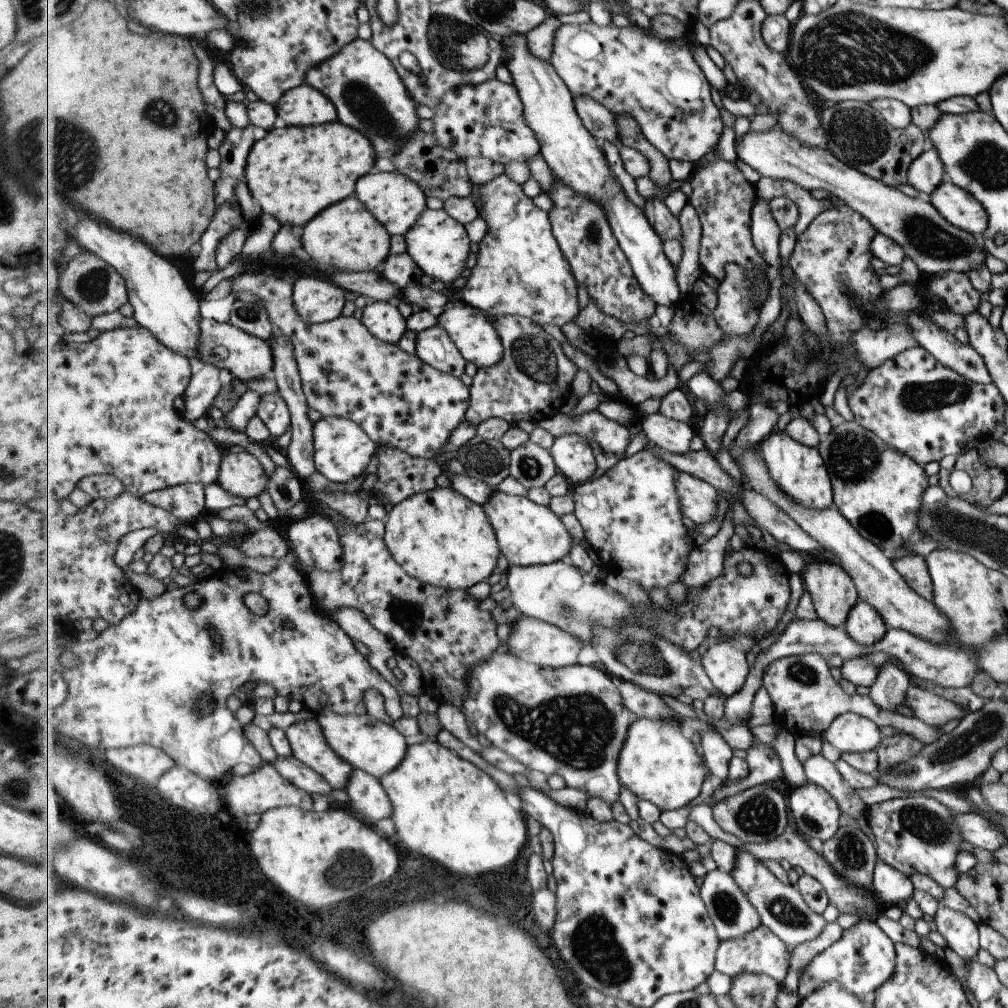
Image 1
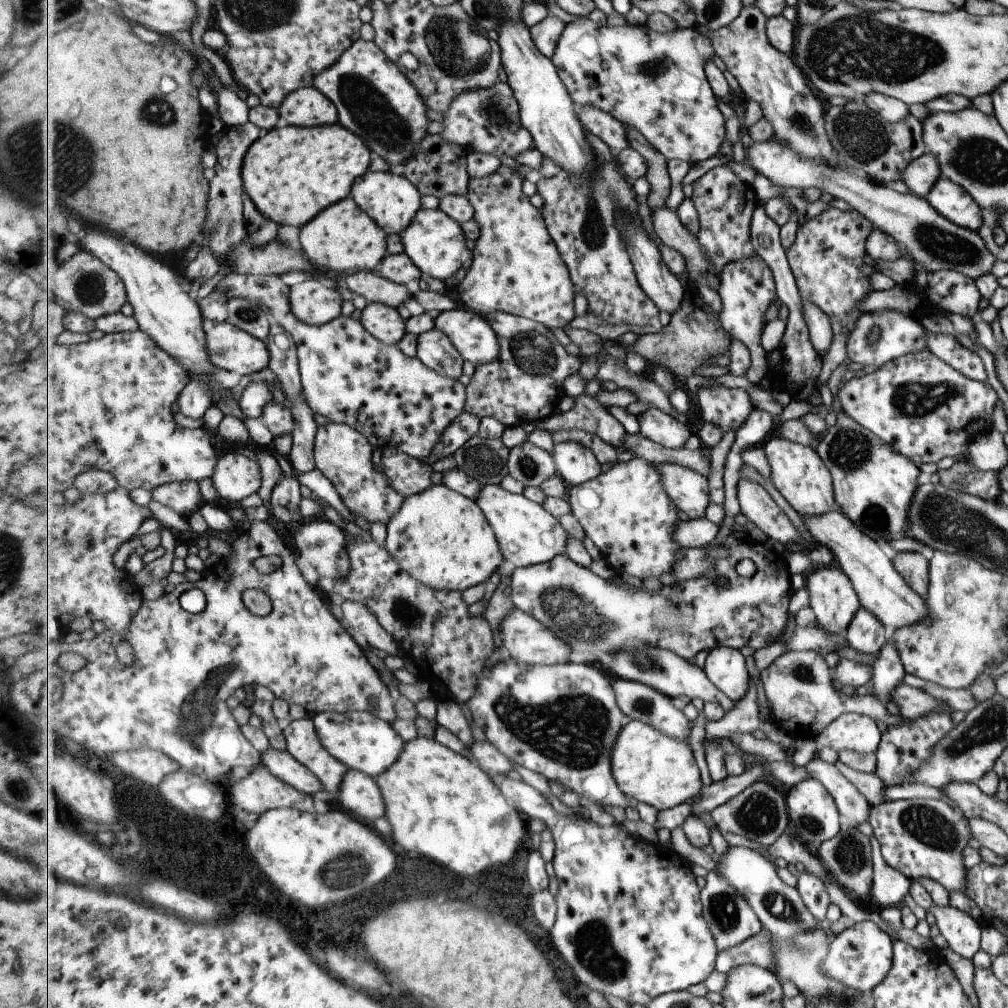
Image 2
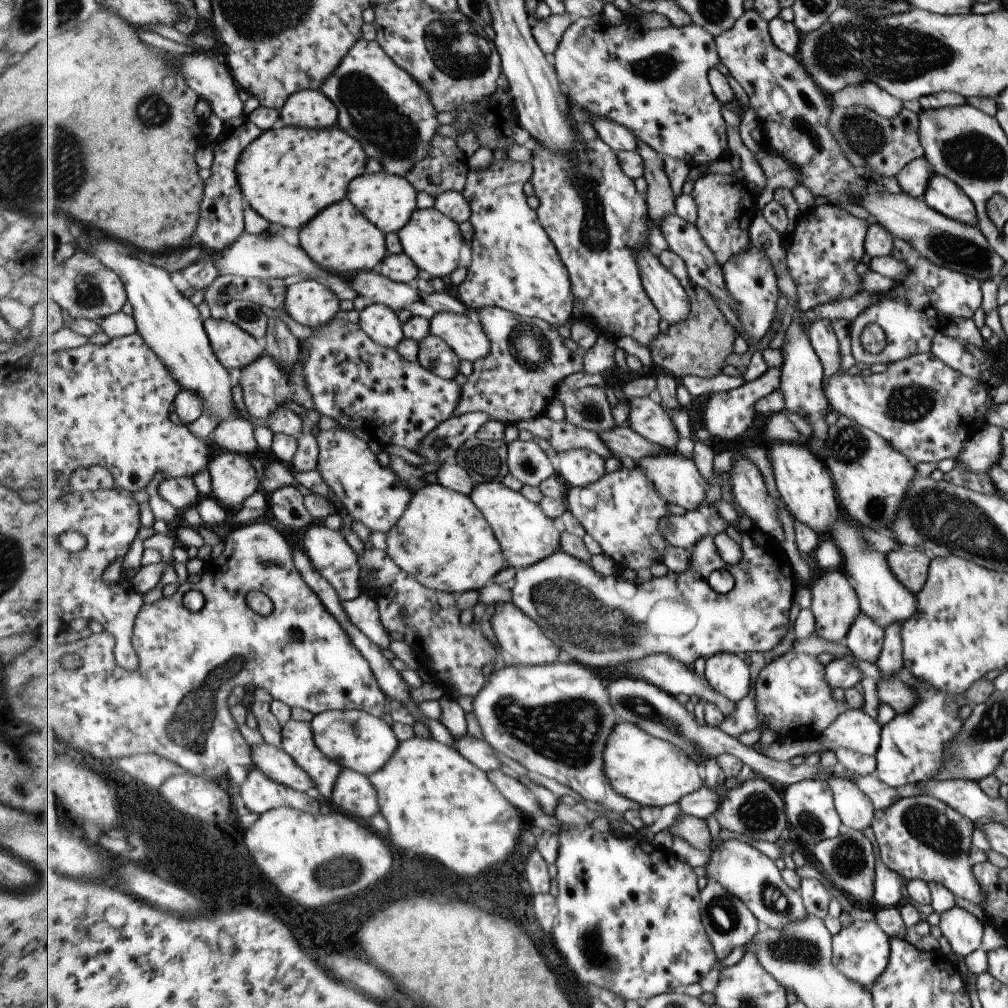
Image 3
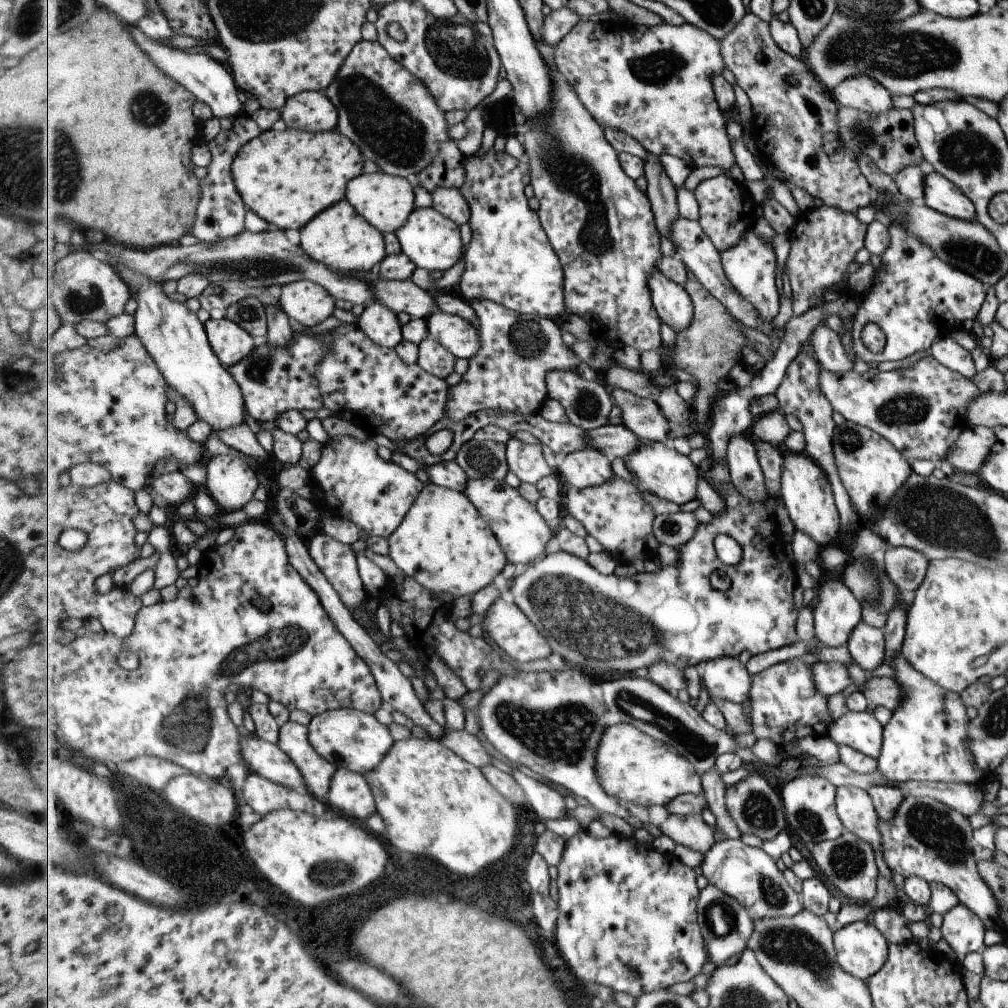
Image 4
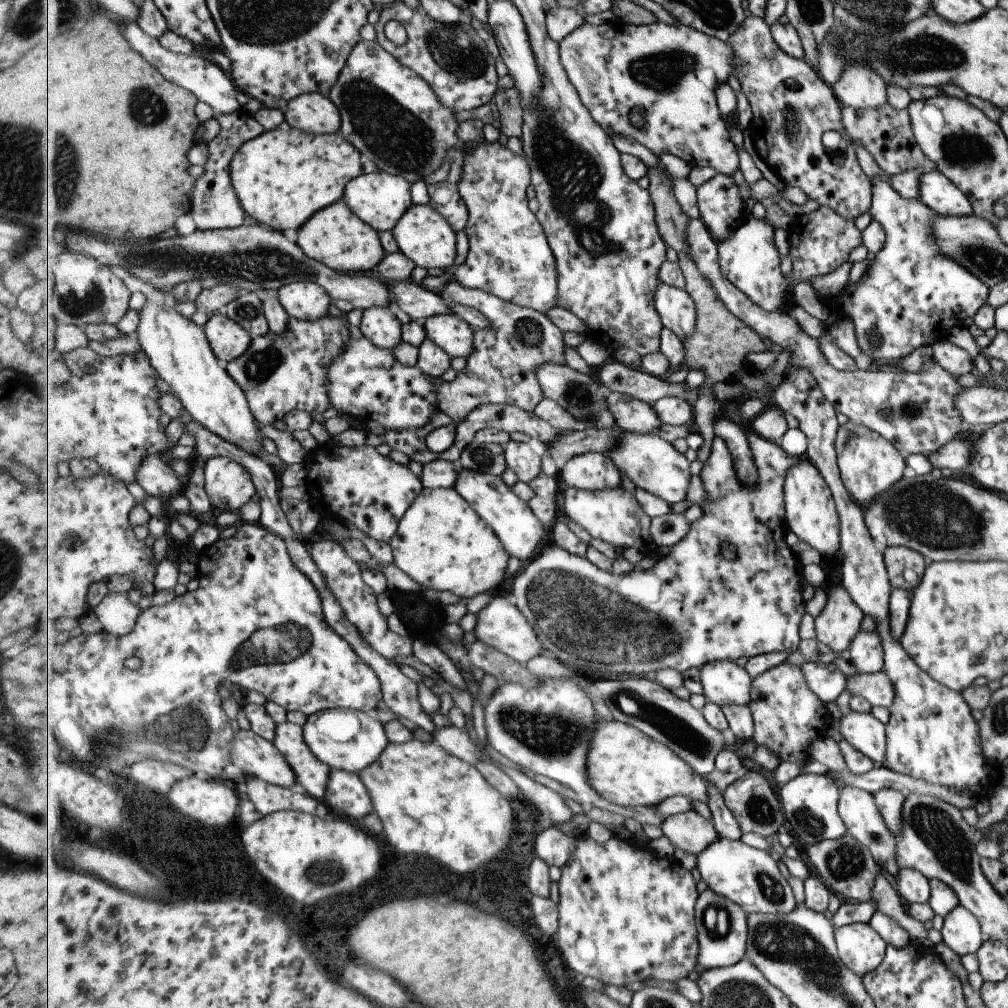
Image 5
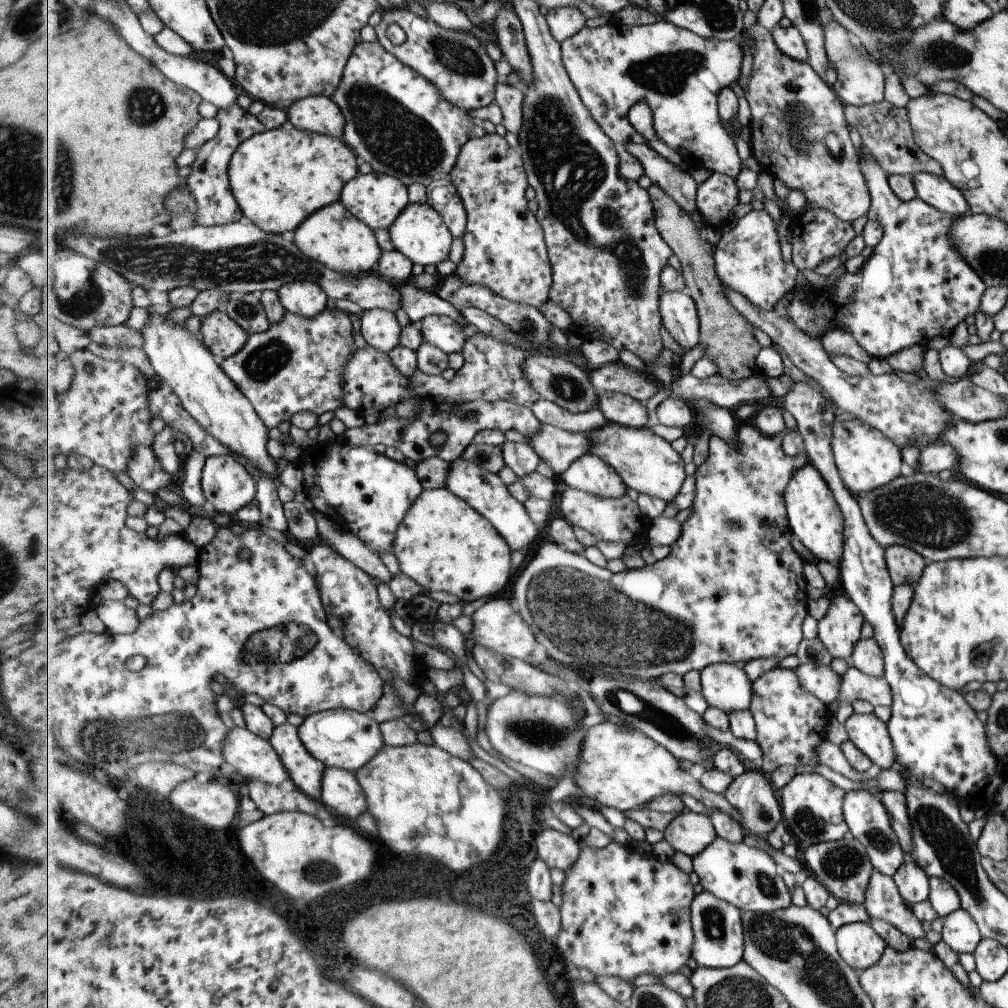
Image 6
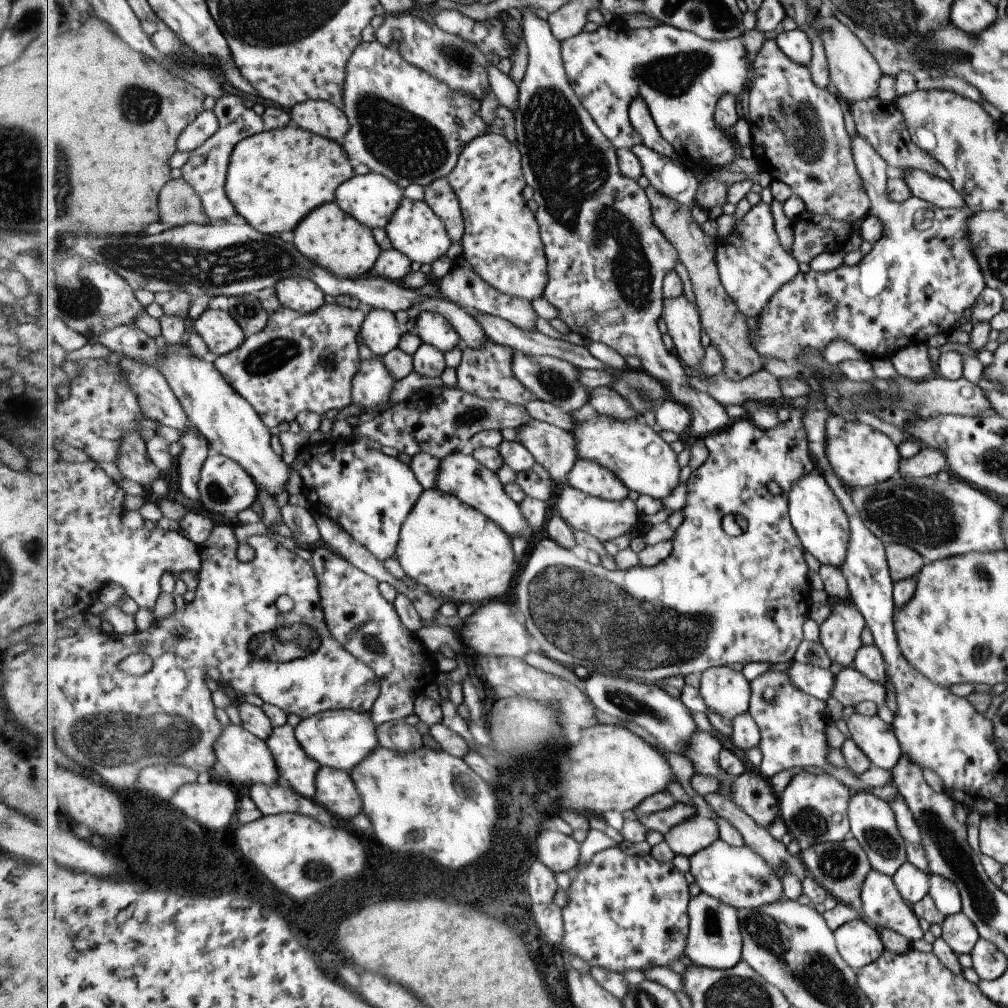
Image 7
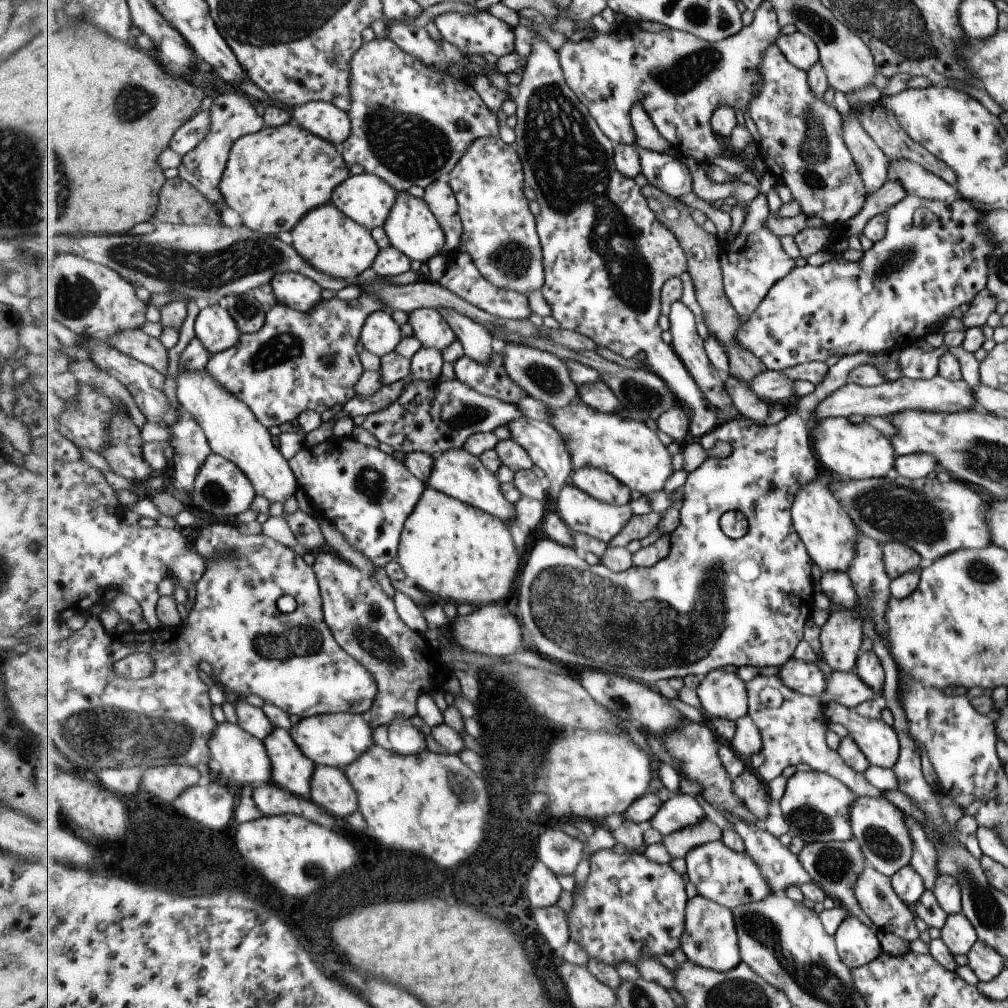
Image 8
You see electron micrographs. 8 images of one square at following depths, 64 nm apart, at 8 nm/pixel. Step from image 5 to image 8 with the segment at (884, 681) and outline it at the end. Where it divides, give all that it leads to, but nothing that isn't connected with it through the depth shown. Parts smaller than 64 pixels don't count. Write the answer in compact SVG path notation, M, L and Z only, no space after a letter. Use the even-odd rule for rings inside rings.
M829 671L825 680L825 690L821 694L821 701L836 702L851 708L869 700L880 701L881 696L881 691L873 690L871 686L865 685L865 682L861 682L851 672Z

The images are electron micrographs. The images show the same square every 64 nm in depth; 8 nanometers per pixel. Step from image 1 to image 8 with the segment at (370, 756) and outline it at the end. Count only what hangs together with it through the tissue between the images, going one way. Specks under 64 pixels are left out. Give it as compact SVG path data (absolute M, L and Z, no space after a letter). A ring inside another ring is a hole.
M334 713L307 717L290 728L303 753L317 765L344 769L375 746L373 726L361 714Z

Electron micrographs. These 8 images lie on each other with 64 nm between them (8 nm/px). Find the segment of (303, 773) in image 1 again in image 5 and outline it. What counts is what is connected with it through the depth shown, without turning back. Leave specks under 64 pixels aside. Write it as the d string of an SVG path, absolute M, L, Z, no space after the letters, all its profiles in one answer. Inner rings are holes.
M239 729L232 744L232 763L238 766L245 778L257 777L274 785L297 789L296 772L288 763L286 756L274 741L265 740L250 729Z

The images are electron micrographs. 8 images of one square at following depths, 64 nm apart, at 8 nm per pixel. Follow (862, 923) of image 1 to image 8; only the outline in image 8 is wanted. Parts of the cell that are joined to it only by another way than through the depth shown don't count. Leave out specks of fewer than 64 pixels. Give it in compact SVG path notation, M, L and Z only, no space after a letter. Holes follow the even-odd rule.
M850 915L842 920L833 937L841 961L851 970L872 962L882 953L877 935Z

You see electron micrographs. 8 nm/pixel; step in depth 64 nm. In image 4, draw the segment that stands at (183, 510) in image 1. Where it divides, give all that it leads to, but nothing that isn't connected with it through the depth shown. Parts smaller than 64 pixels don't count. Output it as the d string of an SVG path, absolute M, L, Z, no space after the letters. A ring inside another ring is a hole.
M181 470L158 475L151 474L146 486L173 506L191 500L195 494L195 485Z

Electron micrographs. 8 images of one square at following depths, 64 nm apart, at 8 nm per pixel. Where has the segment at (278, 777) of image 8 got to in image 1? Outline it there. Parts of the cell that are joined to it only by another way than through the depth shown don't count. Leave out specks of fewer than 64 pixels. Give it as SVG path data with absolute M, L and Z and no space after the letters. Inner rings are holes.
M317 718L295 721L285 733L291 754L321 773L335 790L347 788L355 769L332 749Z

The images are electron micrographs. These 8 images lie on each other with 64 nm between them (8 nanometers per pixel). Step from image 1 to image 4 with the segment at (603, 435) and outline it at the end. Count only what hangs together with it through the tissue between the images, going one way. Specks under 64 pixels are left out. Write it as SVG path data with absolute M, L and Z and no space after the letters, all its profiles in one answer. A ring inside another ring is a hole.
M552 370L546 378L549 398L558 400L564 407L570 422L585 431L593 430L609 424L609 414L613 410L611 392L608 387L596 381L584 380L576 371Z

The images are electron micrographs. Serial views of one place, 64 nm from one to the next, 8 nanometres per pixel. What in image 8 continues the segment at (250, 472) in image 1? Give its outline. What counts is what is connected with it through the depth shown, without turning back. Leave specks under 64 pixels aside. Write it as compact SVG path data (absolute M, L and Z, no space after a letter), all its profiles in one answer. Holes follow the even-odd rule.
M212 453L197 476L194 492L190 495L194 505L217 518L233 518L250 510L255 500L256 488L239 465L219 454Z

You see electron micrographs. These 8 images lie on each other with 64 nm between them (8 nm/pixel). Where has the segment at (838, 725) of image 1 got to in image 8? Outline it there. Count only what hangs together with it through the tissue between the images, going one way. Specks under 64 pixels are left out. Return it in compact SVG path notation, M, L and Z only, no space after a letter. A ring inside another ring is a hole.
M847 710L841 726L859 748L869 765L892 768L897 761L899 740L892 726L887 726L880 719L872 720Z

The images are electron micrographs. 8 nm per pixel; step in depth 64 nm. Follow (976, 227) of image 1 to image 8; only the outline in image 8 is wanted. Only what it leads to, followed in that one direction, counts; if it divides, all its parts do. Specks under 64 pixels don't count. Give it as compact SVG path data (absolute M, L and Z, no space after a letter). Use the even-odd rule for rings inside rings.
M893 160L888 164L907 195L925 200L937 200L945 204L951 204L960 198L955 187L946 184L931 172L927 172L919 164L910 163L909 160Z

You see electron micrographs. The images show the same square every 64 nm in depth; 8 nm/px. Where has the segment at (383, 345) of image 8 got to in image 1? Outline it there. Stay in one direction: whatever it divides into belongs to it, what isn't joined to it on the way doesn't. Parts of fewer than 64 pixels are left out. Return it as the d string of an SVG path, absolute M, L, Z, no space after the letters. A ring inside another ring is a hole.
M369 302L363 308L361 319L377 338L391 344L399 344L408 331L408 321L393 303Z

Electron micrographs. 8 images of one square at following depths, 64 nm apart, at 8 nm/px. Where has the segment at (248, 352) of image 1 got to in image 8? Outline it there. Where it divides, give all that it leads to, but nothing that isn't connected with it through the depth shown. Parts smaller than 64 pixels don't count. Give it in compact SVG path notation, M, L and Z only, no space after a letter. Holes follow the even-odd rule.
M223 306L201 307L195 324L196 337L210 356L235 347L241 332L235 318Z

